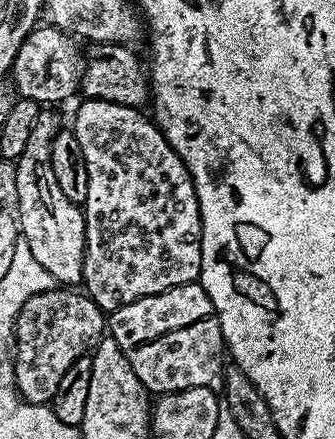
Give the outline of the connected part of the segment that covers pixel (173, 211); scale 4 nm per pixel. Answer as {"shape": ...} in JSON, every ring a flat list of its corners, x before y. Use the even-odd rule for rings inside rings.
{"shape":[[86,99,83,105,74,113,72,128,76,139,80,143,80,151,84,151,84,167,88,167,88,195,84,212,86,215,86,250,84,251,84,271,82,272,82,285,86,296,102,308,103,314,110,314,113,309,132,303,141,297,156,295,160,291,168,291,177,285,189,285,197,282,202,275,202,224,200,223,200,207,196,199,196,187,190,178,188,167,172,151,168,139,149,116,146,117,133,105,121,105,115,101,99,101]]}

